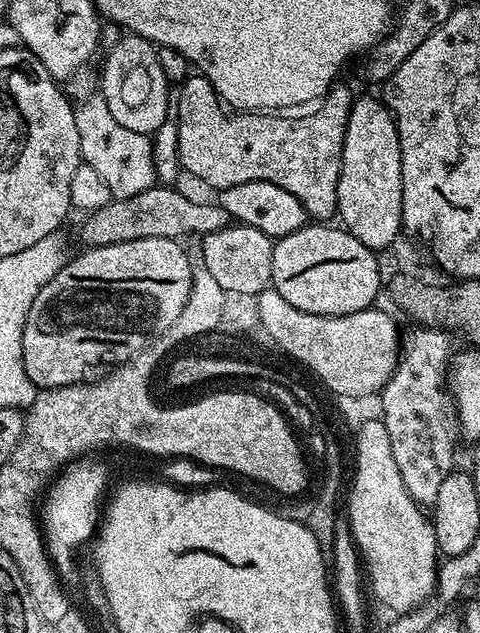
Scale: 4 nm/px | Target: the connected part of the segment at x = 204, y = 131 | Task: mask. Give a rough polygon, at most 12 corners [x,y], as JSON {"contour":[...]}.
{"contour":[[190,74],[177,155],[201,183],[271,181],[337,215],[354,92],[313,115],[230,113]]}

